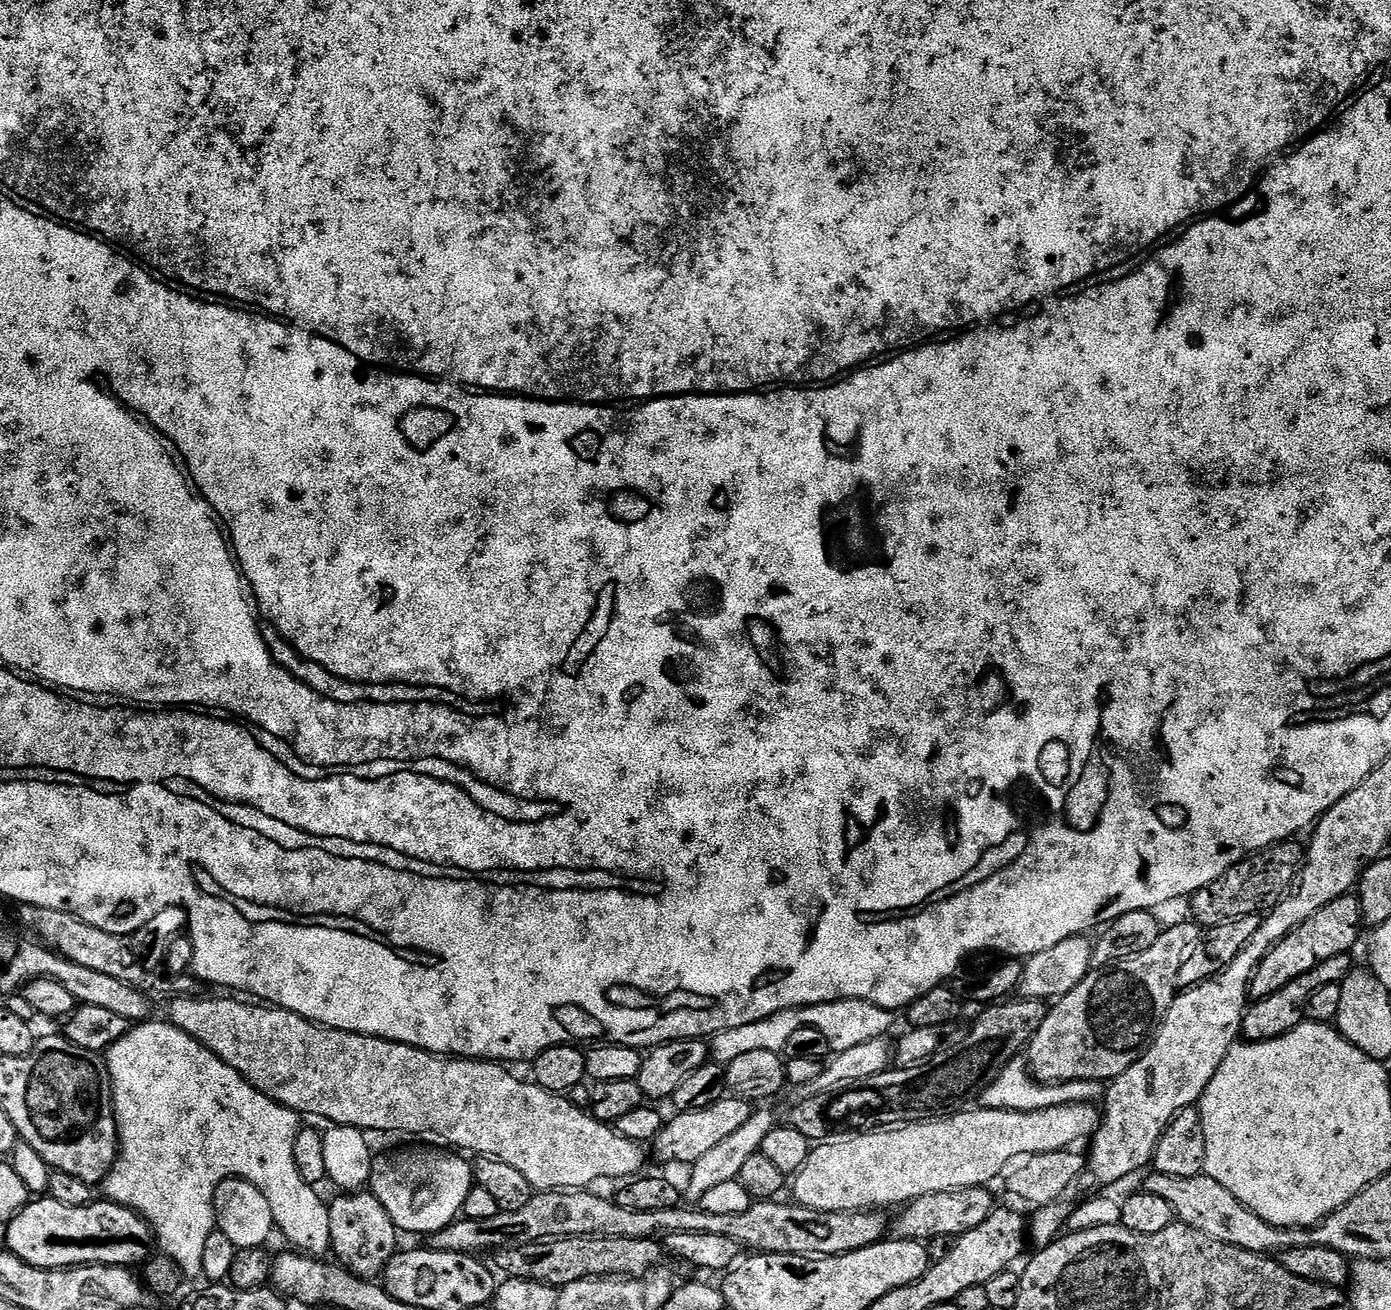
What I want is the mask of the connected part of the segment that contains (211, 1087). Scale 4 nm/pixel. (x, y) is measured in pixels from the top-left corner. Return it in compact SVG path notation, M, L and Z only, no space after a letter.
M140 1022L135 1026L129 1027L128 1033L114 1042L106 1053L106 1063L110 1082L112 1083L112 1105L116 1115L116 1133L120 1139L120 1151L116 1153L116 1162L110 1174L102 1181L103 1195L114 1204L120 1204L124 1208L133 1208L138 1215L145 1220L152 1233L156 1236L156 1242L159 1251L163 1255L169 1256L172 1261L180 1267L181 1273L185 1277L199 1277L203 1270L202 1254L205 1252L205 1243L208 1236L216 1230L215 1214L215 1188L228 1177L236 1177L242 1180L248 1180L258 1190L264 1192L266 1199L270 1202L270 1210L273 1211L273 1222L278 1226L278 1232L281 1232L289 1240L293 1249L301 1253L323 1257L329 1251L332 1239L330 1238L330 1214L328 1213L328 1204L319 1196L317 1189L308 1184L298 1174L298 1166L294 1166L294 1138L299 1134L302 1127L302 1117L300 1113L282 1106L278 1101L270 1099L266 1094L262 1094L238 1070L226 1066L218 1054L214 1054L211 1048L202 1046L190 1034L178 1030L170 1022L164 1024L152 1024L153 1022Z

